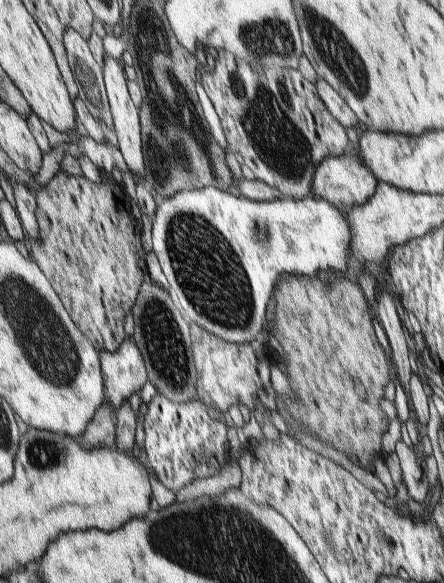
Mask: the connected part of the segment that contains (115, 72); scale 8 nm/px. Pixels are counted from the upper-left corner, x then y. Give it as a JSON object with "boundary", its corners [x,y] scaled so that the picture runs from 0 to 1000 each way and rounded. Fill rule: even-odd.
{"boundary":[[[239,93],[239,98],[234,98],[234,115],[230,115],[227,122],[232,123],[245,184],[255,201],[252,221],[261,226],[266,238],[266,254],[275,261],[297,300],[324,304],[327,281],[320,262],[320,232],[315,230],[315,201],[311,199],[313,187],[302,180],[293,161],[288,161],[288,149],[284,148],[286,132],[279,129],[275,106],[261,105],[245,93]]]}

